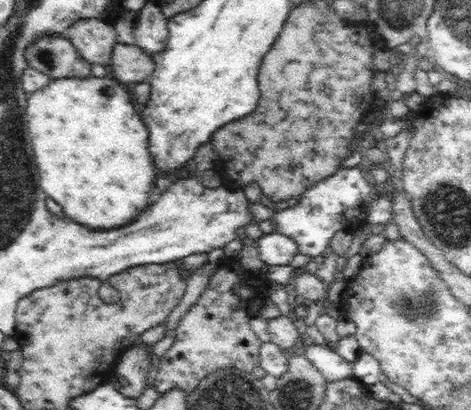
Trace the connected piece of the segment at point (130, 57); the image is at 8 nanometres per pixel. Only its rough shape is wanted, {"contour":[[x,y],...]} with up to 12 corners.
{"contour":[[139,46],[112,47],[108,70],[120,82],[140,82],[153,60]]}

